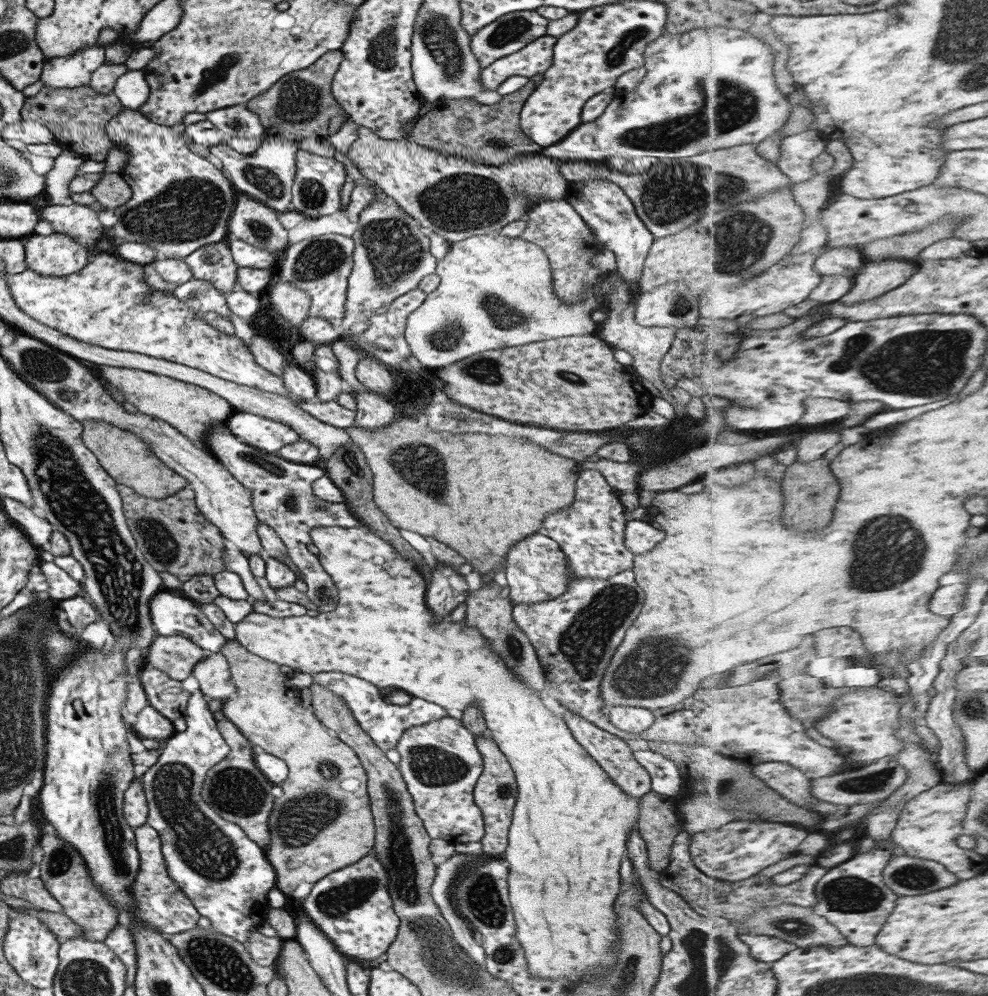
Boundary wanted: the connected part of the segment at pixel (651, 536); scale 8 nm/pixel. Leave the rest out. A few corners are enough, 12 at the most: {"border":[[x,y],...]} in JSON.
{"border":[[651,522],[625,523],[623,544],[633,555],[649,552],[663,530]]}

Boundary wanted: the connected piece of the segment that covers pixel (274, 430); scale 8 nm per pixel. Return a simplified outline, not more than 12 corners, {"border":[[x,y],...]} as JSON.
{"border":[[233,411],[225,420],[241,442],[275,455],[299,440],[288,426]]}

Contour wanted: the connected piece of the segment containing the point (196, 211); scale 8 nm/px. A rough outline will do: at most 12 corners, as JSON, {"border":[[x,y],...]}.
{"border":[[122,107],[131,192],[113,241],[185,258],[228,240],[236,193],[181,133]]}

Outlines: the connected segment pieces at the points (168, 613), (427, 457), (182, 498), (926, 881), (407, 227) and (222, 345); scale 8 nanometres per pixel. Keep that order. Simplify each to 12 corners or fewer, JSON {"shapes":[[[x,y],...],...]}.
{"shapes":[[[162,589],[149,601],[157,635],[219,654],[227,639],[199,606]],[[344,432],[396,529],[489,570],[571,504],[578,462],[534,442]],[[116,485],[152,566],[182,583],[225,570],[227,541],[191,487]],[[890,858],[884,876],[900,896],[927,894],[960,881],[944,864]],[[343,164],[373,203],[346,278],[348,328],[417,289],[437,260],[413,218]],[[98,251],[15,306],[75,340],[288,396],[235,335]]]}

